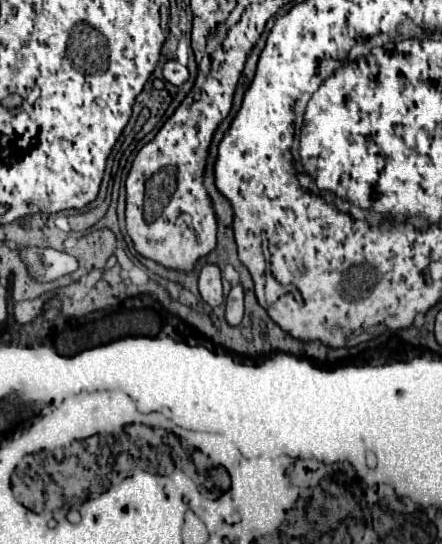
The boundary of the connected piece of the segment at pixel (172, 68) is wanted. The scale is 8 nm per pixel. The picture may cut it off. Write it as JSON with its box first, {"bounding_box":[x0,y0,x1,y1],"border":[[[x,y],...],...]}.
{"bounding_box":[162,60,188,86],"border":[[[168,60],[168,62],[164,64],[164,68],[162,68],[162,74],[164,74],[164,78],[166,78],[170,84],[174,84],[174,86],[180,86],[180,84],[184,84],[184,82],[188,80],[188,70],[186,70],[186,66],[180,66],[176,60]]]}

